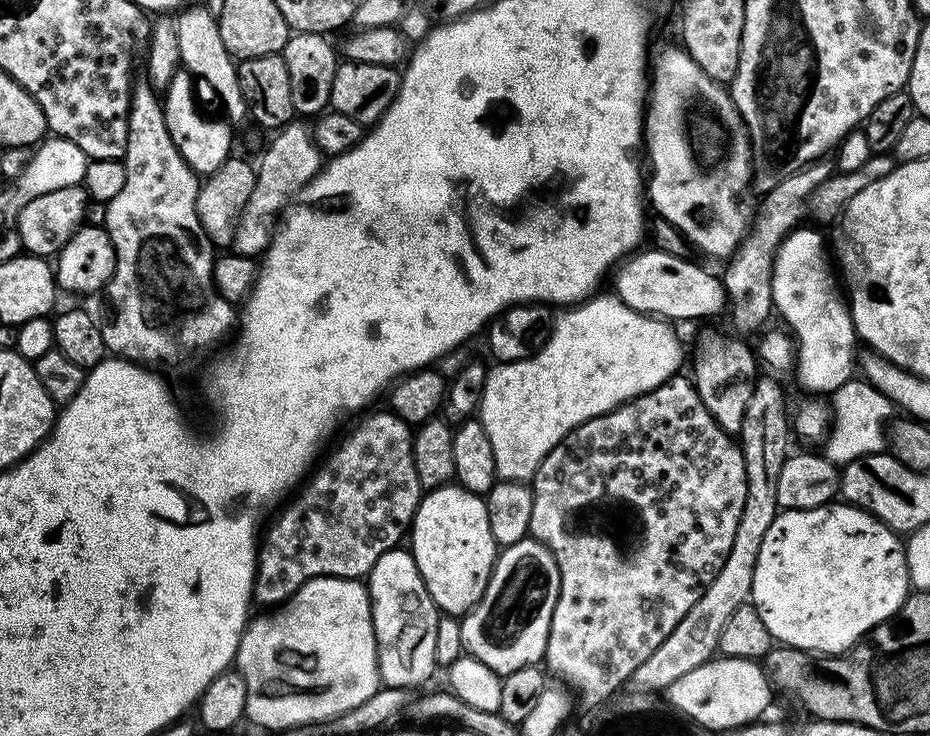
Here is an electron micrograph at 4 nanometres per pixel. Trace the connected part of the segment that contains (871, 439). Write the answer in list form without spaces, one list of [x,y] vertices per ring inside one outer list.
[[[853,378],[831,393],[830,416],[832,423],[829,434],[825,439],[825,448],[822,454],[832,464],[843,466],[852,461],[859,460],[866,456],[873,456],[883,451],[886,434],[885,424],[882,421],[888,419],[896,407],[892,400],[882,395],[875,387],[860,378]]]

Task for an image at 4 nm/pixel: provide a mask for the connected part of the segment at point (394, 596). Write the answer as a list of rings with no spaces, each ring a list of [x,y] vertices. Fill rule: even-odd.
[[[397,546],[391,548],[386,554],[382,554],[382,558],[378,558],[378,562],[374,562],[371,572],[366,577],[366,587],[368,589],[368,597],[372,599],[372,621],[374,622],[374,634],[376,635],[376,649],[378,650],[378,666],[380,667],[380,679],[387,687],[403,688],[414,690],[419,684],[424,684],[432,676],[432,671],[437,671],[438,665],[434,658],[434,638],[438,638],[438,622],[441,613],[438,611],[435,602],[430,598],[430,594],[424,585],[422,574],[416,565],[416,559],[413,558],[411,551],[405,550],[403,547]]]

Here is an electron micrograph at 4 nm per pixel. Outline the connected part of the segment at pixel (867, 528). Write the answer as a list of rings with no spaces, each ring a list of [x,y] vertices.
[[[833,502],[823,508],[810,510],[780,510],[777,511],[774,522],[770,522],[770,530],[766,530],[766,538],[762,538],[762,546],[758,550],[750,604],[760,613],[760,618],[773,641],[790,648],[798,648],[809,654],[823,654],[825,657],[838,656],[847,652],[849,648],[856,647],[873,628],[891,620],[899,613],[905,598],[910,595],[908,561],[905,541],[897,533],[886,527],[878,518],[847,502]]]

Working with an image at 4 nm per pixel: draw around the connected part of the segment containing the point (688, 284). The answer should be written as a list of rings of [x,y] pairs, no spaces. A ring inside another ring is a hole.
[[[640,250],[619,265],[615,295],[635,312],[642,312],[669,322],[696,320],[699,316],[716,316],[726,304],[726,288],[710,273],[696,264],[687,264],[679,255],[671,252]]]

